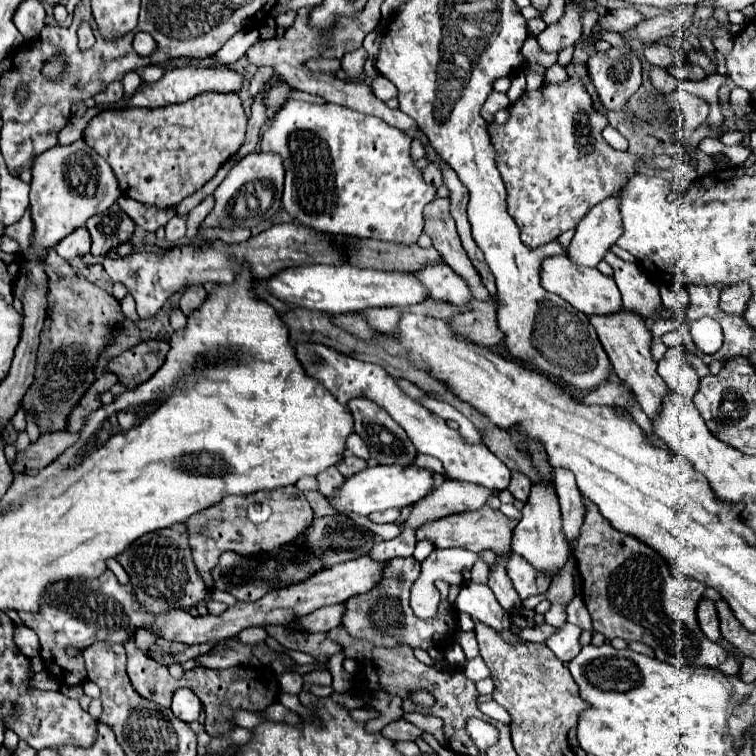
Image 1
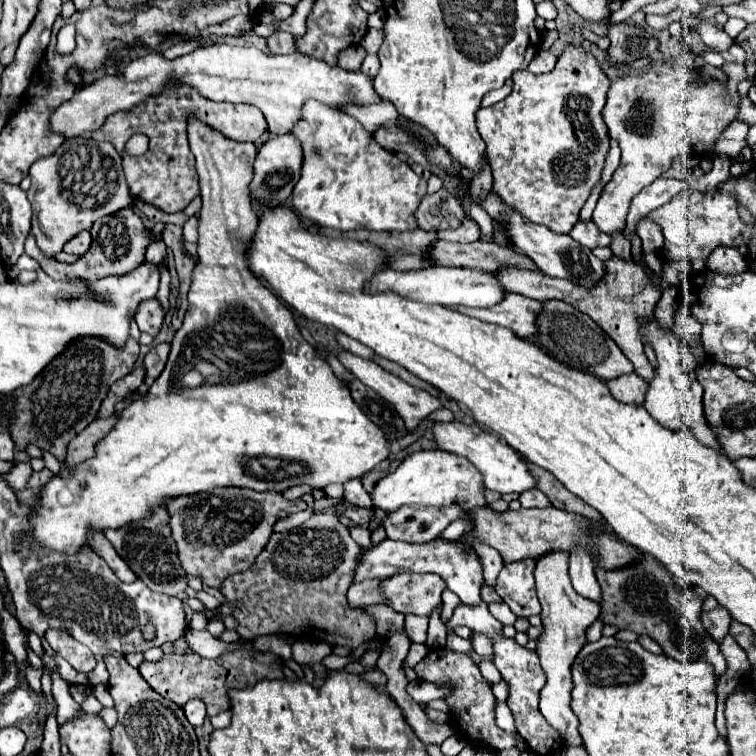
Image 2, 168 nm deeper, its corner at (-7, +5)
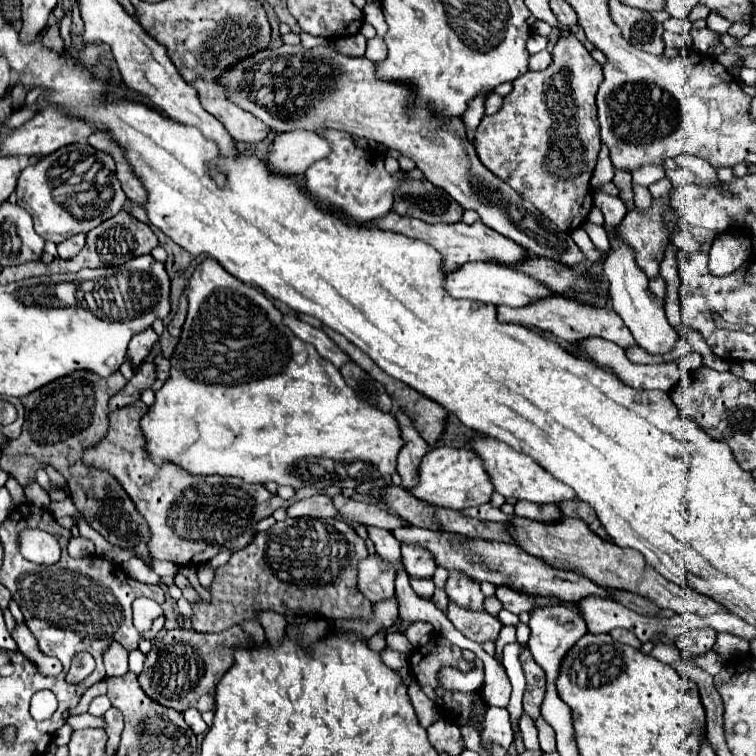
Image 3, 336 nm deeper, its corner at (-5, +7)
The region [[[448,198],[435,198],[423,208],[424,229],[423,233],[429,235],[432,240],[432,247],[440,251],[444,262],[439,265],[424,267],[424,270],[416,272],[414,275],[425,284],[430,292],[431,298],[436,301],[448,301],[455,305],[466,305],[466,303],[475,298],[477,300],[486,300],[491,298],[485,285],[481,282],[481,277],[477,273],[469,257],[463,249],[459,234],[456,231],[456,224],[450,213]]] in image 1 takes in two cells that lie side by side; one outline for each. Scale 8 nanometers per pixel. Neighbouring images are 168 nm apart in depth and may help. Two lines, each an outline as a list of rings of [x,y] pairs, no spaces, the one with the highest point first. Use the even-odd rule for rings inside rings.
[[[435,198],[425,205],[423,233],[429,235],[432,247],[440,251],[441,257],[450,270],[469,286],[472,298],[477,300],[491,298],[462,247],[449,206],[448,198]]]
[[[445,262],[424,267],[414,275],[425,284],[431,298],[436,301],[448,301],[455,305],[466,305],[472,299],[469,286],[458,278]]]

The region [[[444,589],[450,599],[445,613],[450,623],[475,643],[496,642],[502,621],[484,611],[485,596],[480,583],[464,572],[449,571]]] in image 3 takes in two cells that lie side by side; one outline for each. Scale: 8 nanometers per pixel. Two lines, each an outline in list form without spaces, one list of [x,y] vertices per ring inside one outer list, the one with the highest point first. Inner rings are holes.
[[[449,571],[444,589],[450,601],[459,607],[484,611],[485,596],[480,590],[480,583],[464,572]]]
[[[452,601],[448,602],[445,615],[466,638],[481,645],[486,641],[496,642],[503,627],[502,621],[488,612],[459,607]]]

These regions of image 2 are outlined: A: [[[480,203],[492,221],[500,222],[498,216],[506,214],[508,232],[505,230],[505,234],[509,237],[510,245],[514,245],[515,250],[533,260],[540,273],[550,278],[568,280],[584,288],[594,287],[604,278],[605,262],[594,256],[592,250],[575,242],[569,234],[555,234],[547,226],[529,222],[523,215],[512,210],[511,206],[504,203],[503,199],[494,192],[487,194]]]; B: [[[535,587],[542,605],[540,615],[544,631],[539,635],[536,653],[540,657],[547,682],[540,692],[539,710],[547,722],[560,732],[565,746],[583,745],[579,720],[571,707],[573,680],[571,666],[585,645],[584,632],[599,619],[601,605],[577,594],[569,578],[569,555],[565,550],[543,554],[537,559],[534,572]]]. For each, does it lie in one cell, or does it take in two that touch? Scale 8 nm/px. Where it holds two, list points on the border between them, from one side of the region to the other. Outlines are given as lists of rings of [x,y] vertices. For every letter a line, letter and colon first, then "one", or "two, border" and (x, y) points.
A: one
B: one

